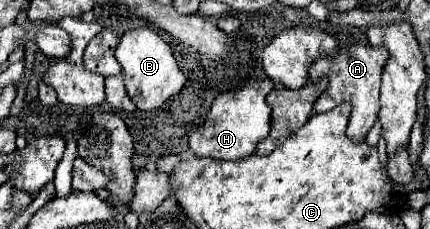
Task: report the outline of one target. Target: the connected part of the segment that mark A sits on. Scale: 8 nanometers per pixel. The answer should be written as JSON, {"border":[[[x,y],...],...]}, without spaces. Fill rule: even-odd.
{"border":[[[350,46],[350,48],[344,48],[342,52],[338,52],[338,56],[334,56],[334,58],[320,58],[310,68],[312,82],[318,82],[324,76],[330,80],[328,90],[320,96],[320,100],[316,104],[316,112],[328,110],[328,98],[332,98],[336,106],[350,100],[352,114],[350,114],[350,124],[348,124],[346,134],[352,142],[364,142],[366,134],[370,132],[370,128],[376,122],[378,108],[380,108],[380,104],[378,104],[380,78],[382,78],[382,70],[386,66],[386,60],[388,60],[388,50],[386,48]]]}

